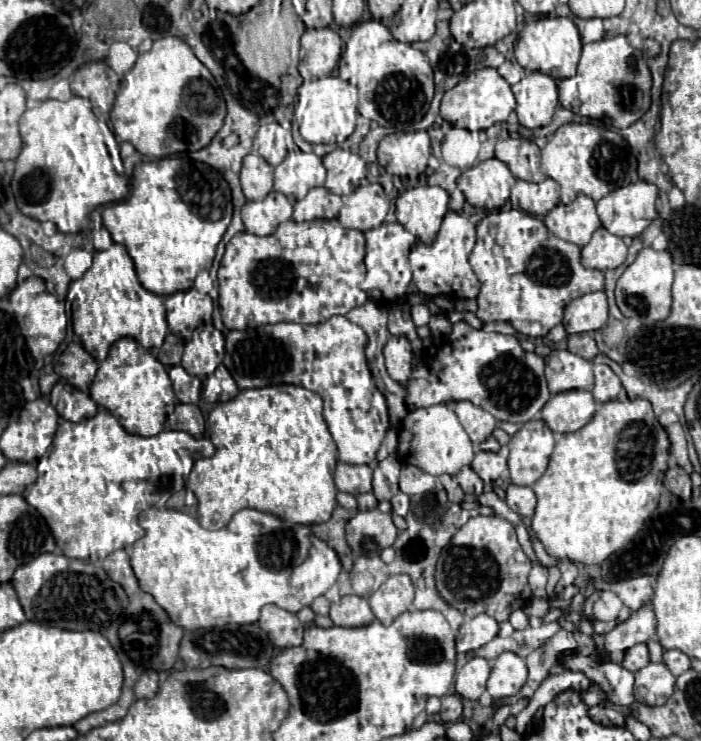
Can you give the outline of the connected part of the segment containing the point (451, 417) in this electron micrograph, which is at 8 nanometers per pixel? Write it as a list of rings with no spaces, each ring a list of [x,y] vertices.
[[[435,404],[429,408],[411,410],[401,424],[397,454],[403,462],[417,466],[431,476],[439,476],[439,474],[453,476],[463,466],[471,464],[471,460],[475,456],[473,444],[471,444],[467,432],[463,432],[459,418],[455,416],[455,412],[447,404]]]

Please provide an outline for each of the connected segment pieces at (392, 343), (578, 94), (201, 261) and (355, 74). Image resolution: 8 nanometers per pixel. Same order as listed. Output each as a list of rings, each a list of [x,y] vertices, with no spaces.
[[[389,336],[383,354],[385,354],[385,366],[389,376],[405,384],[411,374],[411,358],[413,358],[411,342],[407,340],[407,336]]]
[[[625,36],[603,38],[582,44],[577,74],[559,84],[559,102],[563,108],[591,120],[611,120],[615,128],[629,128],[635,124],[651,104],[651,72],[639,50],[631,46]]]
[[[161,158],[157,162],[139,162],[131,178],[131,196],[123,202],[109,204],[103,210],[103,224],[109,228],[113,242],[123,244],[135,262],[139,282],[155,294],[175,294],[189,290],[201,270],[211,268],[217,244],[221,242],[231,216],[231,188],[217,170],[203,162],[193,162],[189,172],[183,172],[183,158]]]
[[[377,20],[353,28],[339,62],[339,76],[359,88],[359,114],[383,128],[407,130],[417,124],[433,100],[433,72],[427,56],[411,44],[403,44]]]

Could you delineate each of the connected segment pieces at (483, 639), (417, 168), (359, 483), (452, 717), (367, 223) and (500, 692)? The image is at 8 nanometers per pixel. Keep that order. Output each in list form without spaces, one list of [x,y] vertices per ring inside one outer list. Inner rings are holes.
[[[479,614],[461,624],[457,632],[457,652],[473,652],[499,634],[499,624],[487,614]]]
[[[425,130],[389,134],[381,140],[377,150],[379,164],[389,174],[407,178],[409,182],[417,180],[419,174],[425,172],[429,156],[431,156],[431,144],[429,134]]]
[[[337,462],[335,486],[341,492],[359,496],[371,490],[371,476],[373,476],[373,470],[369,466],[353,466],[345,462]]]
[[[457,694],[451,696],[443,696],[443,708],[441,708],[441,722],[457,722],[463,714],[463,702]]]
[[[363,182],[351,196],[343,198],[343,208],[337,220],[343,228],[367,232],[383,224],[389,210],[389,198],[377,182]]]
[[[503,652],[495,662],[487,682],[487,692],[493,700],[515,696],[527,680],[527,664],[525,658],[515,652]]]

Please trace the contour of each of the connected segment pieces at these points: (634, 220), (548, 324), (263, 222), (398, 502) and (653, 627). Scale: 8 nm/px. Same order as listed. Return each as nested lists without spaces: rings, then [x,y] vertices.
[[[645,180],[609,192],[597,202],[603,228],[615,236],[639,236],[657,218],[657,196],[657,186]]]
[[[523,210],[489,212],[477,224],[477,244],[469,256],[481,282],[477,316],[487,322],[509,322],[523,336],[545,336],[563,320],[565,306],[595,290],[603,290],[605,276],[581,264],[581,248],[547,230],[541,218]]]
[[[275,173],[273,178],[273,192],[269,192],[267,196],[263,196],[263,200],[249,200],[245,196],[247,202],[243,206],[241,218],[245,230],[249,234],[257,234],[257,236],[269,236],[271,232],[275,232],[275,228],[287,220],[291,220],[293,214],[293,206],[287,200],[287,196],[283,196],[281,192],[275,190]]]
[[[399,492],[391,498],[391,504],[393,504],[393,514],[399,514],[399,516],[405,516],[407,510],[409,510],[409,496]]]
[[[643,604],[625,622],[619,622],[611,632],[603,636],[603,646],[609,652],[609,660],[615,664],[623,662],[627,648],[647,642],[657,632],[657,620],[651,604]]]

